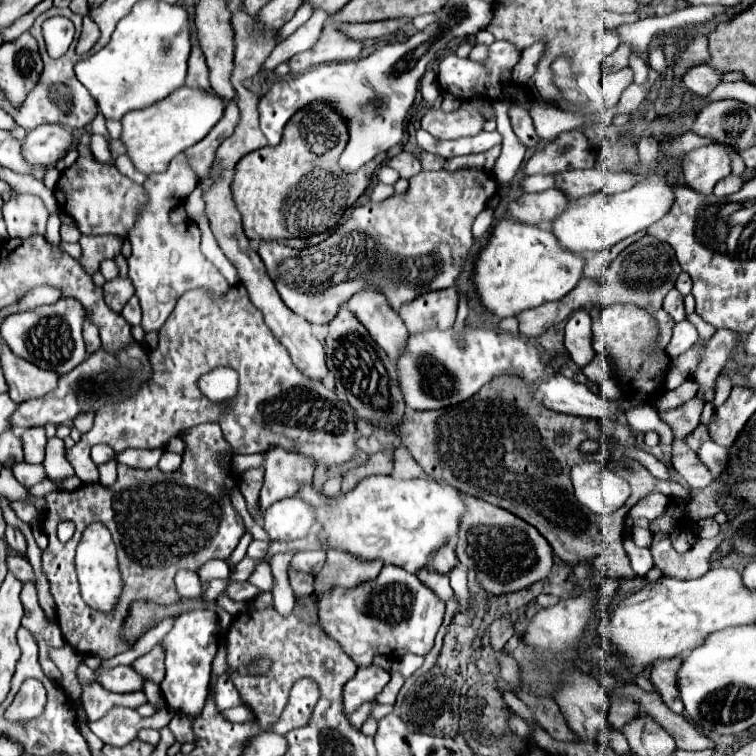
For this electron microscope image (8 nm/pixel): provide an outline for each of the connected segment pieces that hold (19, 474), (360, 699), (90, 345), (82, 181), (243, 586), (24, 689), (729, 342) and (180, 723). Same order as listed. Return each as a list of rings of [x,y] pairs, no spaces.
[[[27,462],[15,464],[13,466],[13,476],[23,486],[33,486],[33,484],[39,484],[39,482],[43,482],[47,478],[43,464],[27,464]]]
[[[379,666],[359,668],[357,674],[345,684],[343,688],[343,712],[351,716],[367,702],[375,702],[375,696],[385,688],[389,682],[389,672]]]
[[[89,314],[85,316],[85,322],[83,322],[83,338],[87,344],[87,354],[93,354],[97,348],[101,348],[99,328],[93,324],[93,320],[89,320]]]
[[[83,134],[79,144],[79,160],[61,174],[55,188],[55,198],[61,210],[65,210],[77,222],[83,234],[115,234],[125,238],[127,228],[131,228],[131,224],[135,222],[133,218],[137,214],[137,208],[145,200],[143,188],[123,176],[117,168],[103,166],[93,156],[89,156],[85,144],[87,140],[89,136]]]
[[[229,580],[229,584],[227,584],[227,588],[223,590],[223,594],[227,594],[227,596],[233,598],[233,600],[239,600],[239,602],[249,602],[249,600],[257,598],[259,588],[255,588],[255,586],[249,584],[249,582]]]
[[[29,678],[21,684],[19,692],[15,694],[15,700],[5,710],[3,718],[9,722],[25,724],[25,720],[33,720],[41,716],[43,710],[45,710],[45,688],[39,680]]]
[[[717,330],[715,336],[705,344],[705,356],[695,372],[695,380],[701,382],[699,388],[699,396],[705,402],[713,400],[713,384],[717,374],[723,370],[723,366],[727,364],[733,348],[741,342],[741,334],[739,332],[729,332],[729,330]]]
[[[175,714],[167,728],[173,732],[173,736],[179,744],[185,744],[185,742],[193,742],[193,738],[195,738],[191,724],[193,724],[193,720],[189,720],[185,714]]]

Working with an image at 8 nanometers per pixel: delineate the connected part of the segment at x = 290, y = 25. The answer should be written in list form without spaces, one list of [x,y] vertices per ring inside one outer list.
[[[305,2],[299,10],[297,10],[297,14],[281,28],[281,36],[285,38],[285,36],[289,36],[289,34],[293,34],[299,26],[303,26],[309,18],[311,18],[311,14],[313,14],[313,6],[309,4],[309,2]]]

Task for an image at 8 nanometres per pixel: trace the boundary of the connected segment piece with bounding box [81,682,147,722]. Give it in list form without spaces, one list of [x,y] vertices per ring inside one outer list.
[[[97,682],[85,684],[81,686],[81,704],[89,716],[89,722],[95,722],[99,718],[103,718],[111,708],[115,706],[127,706],[127,708],[137,708],[141,704],[145,704],[145,694],[141,690],[131,692],[131,694],[113,694],[109,690],[105,690],[103,686],[99,686]]]

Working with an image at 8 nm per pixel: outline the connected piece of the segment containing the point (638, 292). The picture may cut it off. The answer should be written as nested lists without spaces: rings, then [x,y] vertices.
[[[643,236],[641,240],[627,246],[615,260],[611,260],[601,278],[581,278],[577,288],[573,288],[559,302],[557,300],[547,302],[543,306],[537,306],[537,308],[531,308],[531,310],[525,310],[525,312],[517,314],[519,332],[525,334],[527,338],[535,338],[535,336],[543,334],[547,328],[567,320],[575,310],[581,310],[581,308],[587,308],[587,306],[593,306],[593,304],[601,304],[601,306],[607,306],[607,304],[635,304],[635,306],[641,306],[649,314],[655,316],[655,320],[659,322],[659,328],[661,328],[659,344],[661,344],[661,348],[665,348],[671,340],[675,322],[661,308],[661,302],[663,302],[663,296],[675,286],[675,280],[677,280],[679,274],[681,274],[681,266],[677,264],[677,256],[675,256],[673,248],[669,244],[653,238],[653,236]]]

